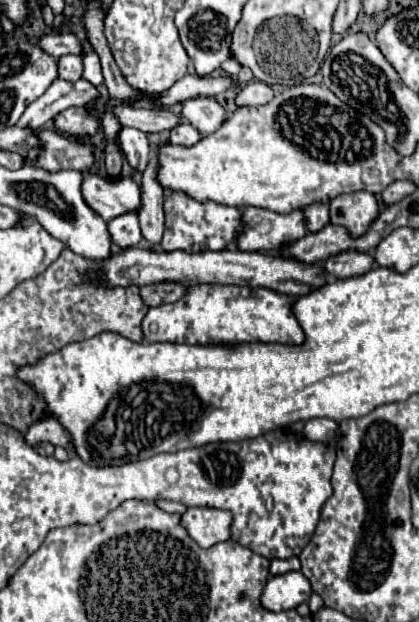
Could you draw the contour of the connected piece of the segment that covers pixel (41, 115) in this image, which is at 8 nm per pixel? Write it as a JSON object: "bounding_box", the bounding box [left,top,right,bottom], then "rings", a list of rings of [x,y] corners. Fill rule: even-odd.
{"bounding_box":[18,78,100,132],"rings":[[[56,78],[46,94],[36,98],[18,120],[20,128],[30,128],[32,132],[40,130],[48,120],[52,120],[56,114],[72,108],[72,106],[86,106],[100,98],[100,90],[92,86],[86,80],[78,82],[66,82],[62,78]]]}

